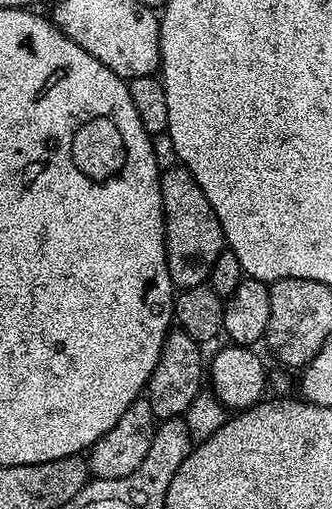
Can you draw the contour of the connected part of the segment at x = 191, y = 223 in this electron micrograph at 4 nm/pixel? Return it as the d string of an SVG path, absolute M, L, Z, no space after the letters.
M181 165L163 170L162 212L166 218L166 260L168 273L175 288L201 287L212 273L212 265L216 265L216 257L224 249L222 226L208 201L204 197L204 189L196 185L196 177Z

